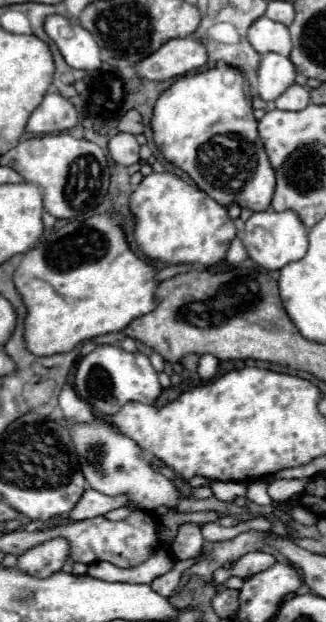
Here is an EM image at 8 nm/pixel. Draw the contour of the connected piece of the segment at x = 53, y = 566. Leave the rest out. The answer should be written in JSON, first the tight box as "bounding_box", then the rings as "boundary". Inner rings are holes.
{"bounding_box":[16,538,68,578],"boundary":[[[56,538],[32,550],[26,550],[22,556],[18,556],[16,570],[36,578],[48,578],[62,570],[66,558],[68,558],[68,542]]]}

